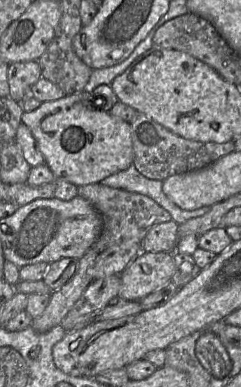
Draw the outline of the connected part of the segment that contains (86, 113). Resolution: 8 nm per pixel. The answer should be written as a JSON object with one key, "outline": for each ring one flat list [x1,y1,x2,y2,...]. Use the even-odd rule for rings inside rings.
{"outline":[[81,91,65,95,63,98,42,102,34,111,22,114,22,123,30,129,45,163,55,176,77,187,100,183,103,179,126,170,133,164,133,147,130,123,111,116,108,112,96,109,90,92]]}

